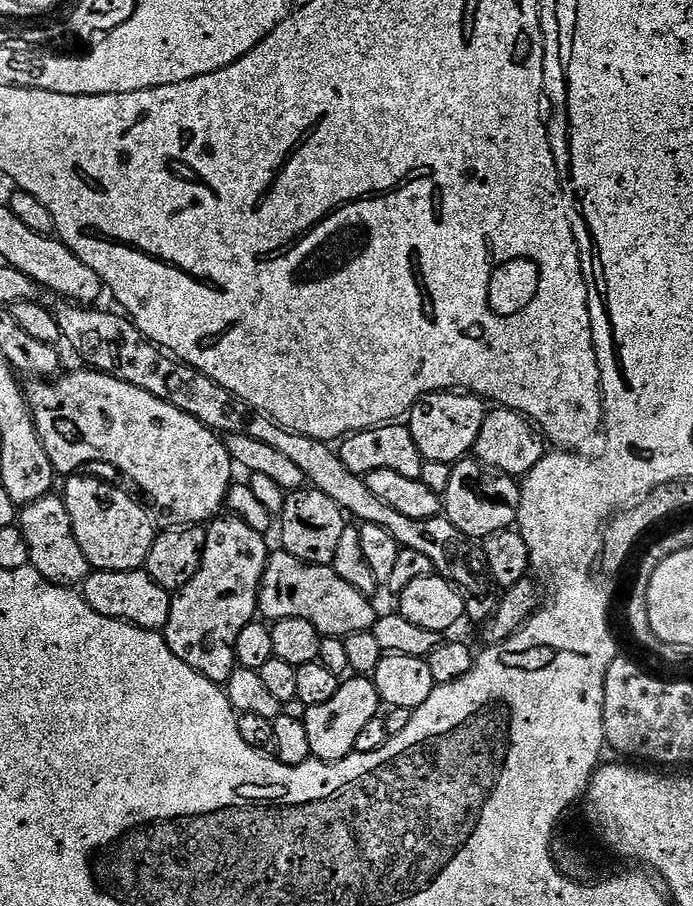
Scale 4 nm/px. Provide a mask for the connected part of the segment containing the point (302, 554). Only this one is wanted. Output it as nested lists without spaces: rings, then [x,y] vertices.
[[[311,486],[297,488],[295,492],[285,495],[284,509],[278,514],[279,547],[307,564],[331,566],[345,526],[346,514],[334,498],[326,498],[326,494]]]

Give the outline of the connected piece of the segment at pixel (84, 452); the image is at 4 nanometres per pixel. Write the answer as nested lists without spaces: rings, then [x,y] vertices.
[[[65,371],[55,378],[40,378],[26,388],[38,438],[57,473],[79,473],[83,464],[113,464],[152,499],[151,507],[154,512],[156,507],[155,515],[158,520],[160,515],[159,523],[164,523],[165,529],[204,526],[217,519],[228,499],[228,489],[234,483],[234,461],[227,443],[190,414],[154,398],[146,390],[138,390],[138,386],[130,386],[105,372],[83,371]]]

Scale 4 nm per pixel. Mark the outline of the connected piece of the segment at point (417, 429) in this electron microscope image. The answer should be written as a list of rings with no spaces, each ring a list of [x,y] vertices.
[[[431,392],[413,406],[406,417],[406,426],[425,460],[454,465],[473,451],[485,415],[485,401],[471,392]]]

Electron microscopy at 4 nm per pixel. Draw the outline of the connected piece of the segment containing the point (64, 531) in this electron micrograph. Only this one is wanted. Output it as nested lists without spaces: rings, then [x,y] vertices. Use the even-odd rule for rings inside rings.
[[[49,494],[23,505],[18,512],[18,527],[26,538],[26,546],[30,546],[29,565],[38,570],[42,578],[63,588],[75,589],[83,585],[90,574],[90,565],[86,554],[82,554],[82,546],[78,546],[78,538],[74,538],[70,510],[66,510],[63,495]]]

